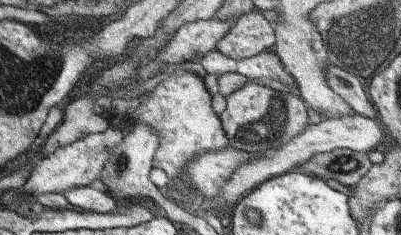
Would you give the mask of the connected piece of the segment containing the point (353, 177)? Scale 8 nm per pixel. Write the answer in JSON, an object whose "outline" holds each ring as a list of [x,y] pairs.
{"outline":[[[339,148],[327,153],[315,153],[307,161],[295,165],[294,171],[305,169],[317,178],[335,180],[353,188],[370,168],[369,165],[371,162],[365,157],[365,153]]]}

